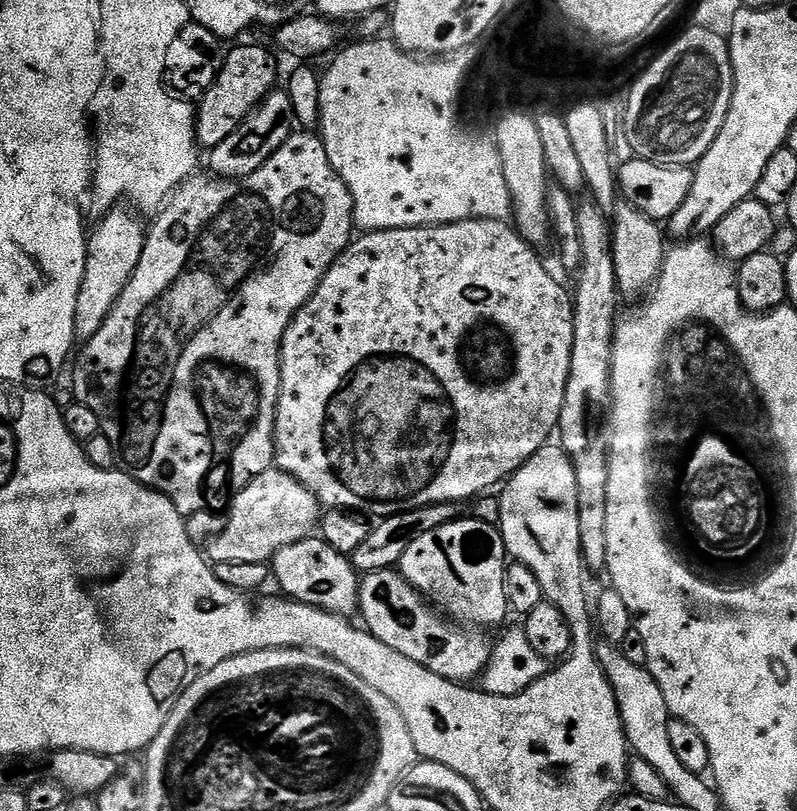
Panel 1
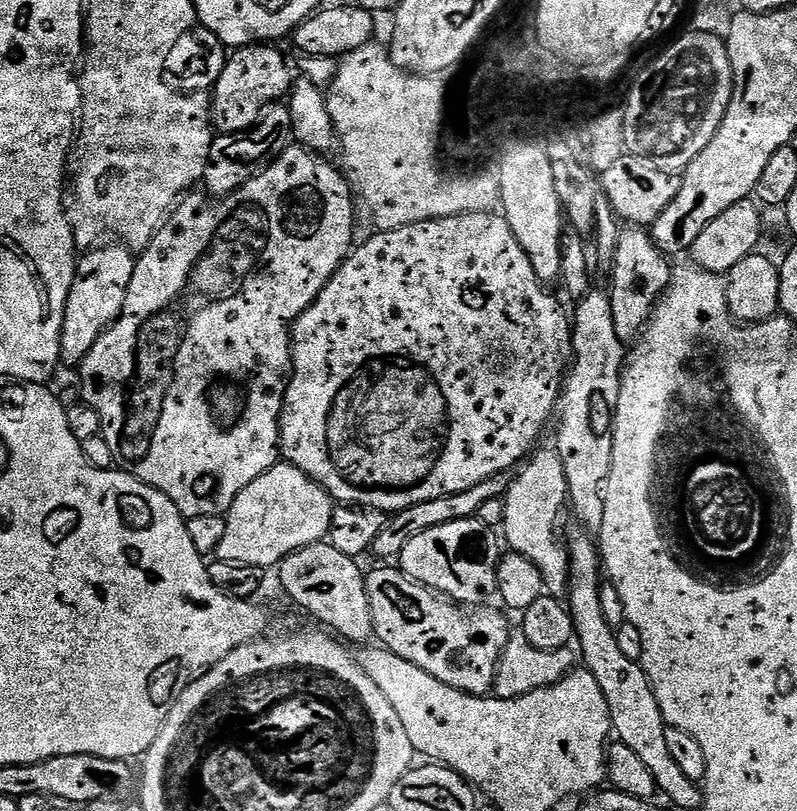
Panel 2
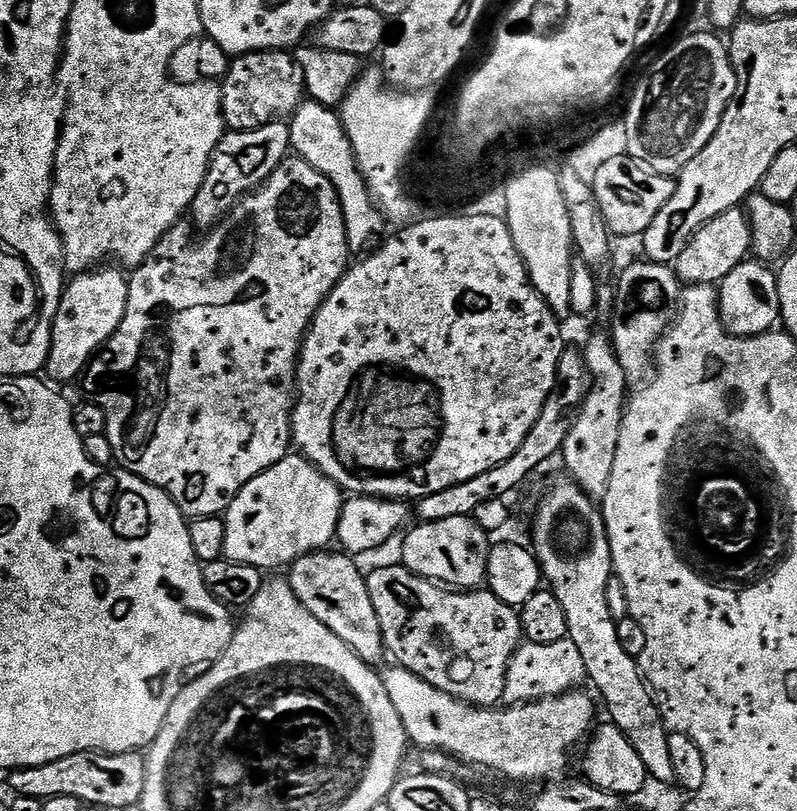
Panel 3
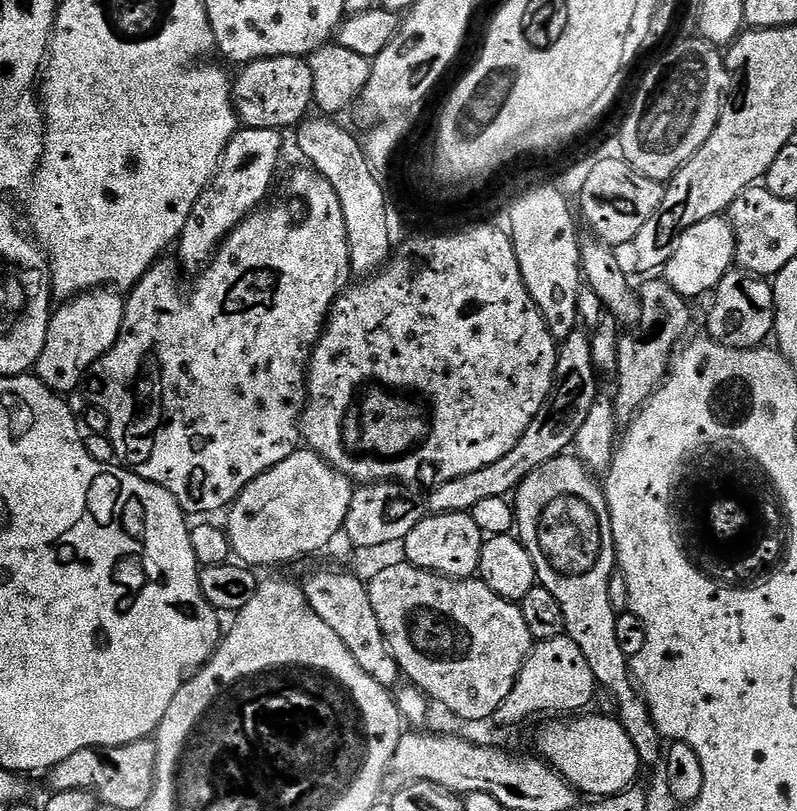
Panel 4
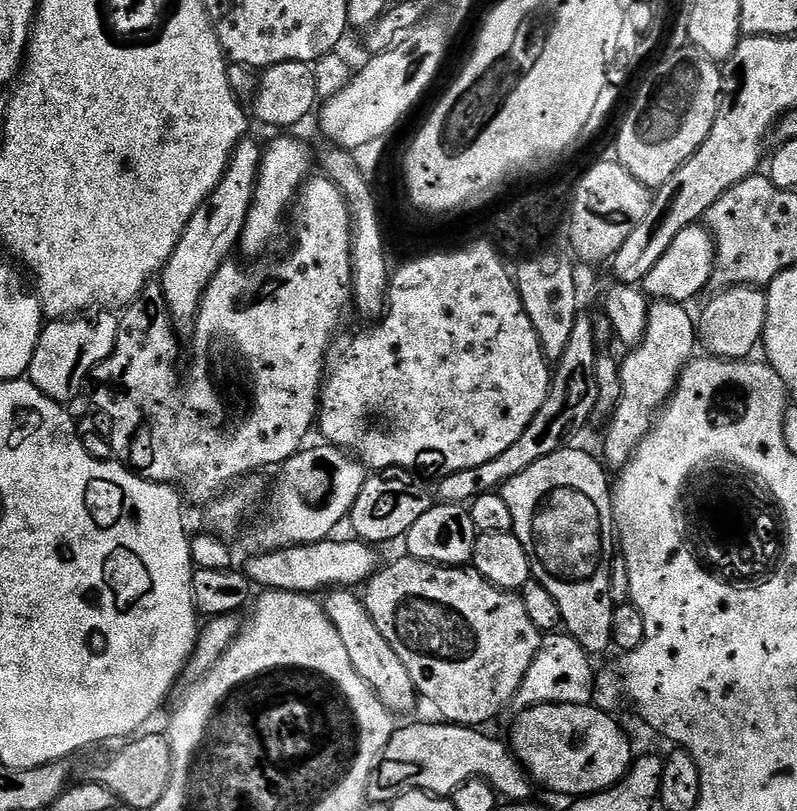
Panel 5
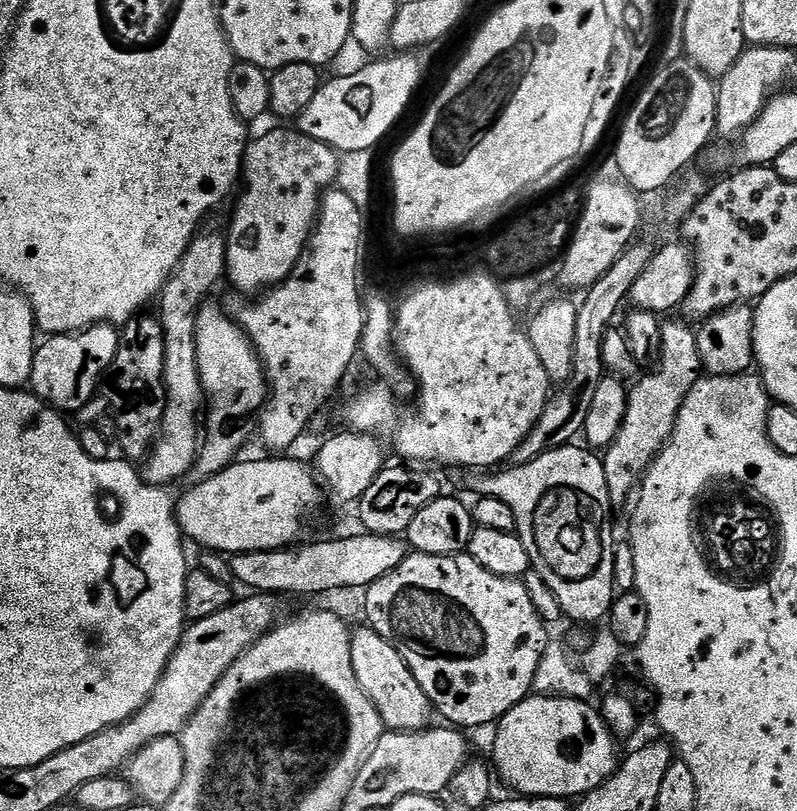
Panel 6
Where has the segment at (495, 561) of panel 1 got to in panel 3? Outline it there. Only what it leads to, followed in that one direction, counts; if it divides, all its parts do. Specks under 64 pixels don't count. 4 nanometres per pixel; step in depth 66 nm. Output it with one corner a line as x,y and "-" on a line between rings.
463,516
429,524
420,522
417,525
416,529
413,527
403,537
403,567
409,568
416,576
452,590
476,590
485,583
490,536
482,530
482,526
478,526
476,520
471,516

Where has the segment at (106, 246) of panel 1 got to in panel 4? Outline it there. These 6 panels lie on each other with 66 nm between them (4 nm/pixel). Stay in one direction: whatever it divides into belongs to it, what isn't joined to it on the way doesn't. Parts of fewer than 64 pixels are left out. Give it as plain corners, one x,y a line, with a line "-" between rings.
116,290
82,292
63,301
55,309
46,330
46,346
38,358
34,375
57,394
69,394
85,383
92,364
114,346
122,330
125,297

